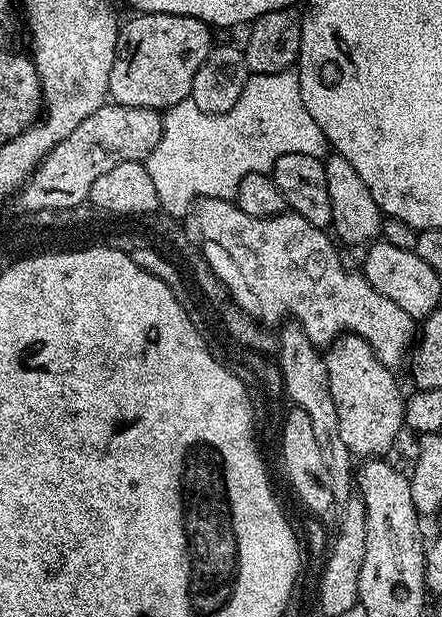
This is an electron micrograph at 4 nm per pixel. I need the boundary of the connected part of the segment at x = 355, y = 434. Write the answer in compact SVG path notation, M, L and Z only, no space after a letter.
M341 334L330 346L326 347L323 354L323 363L329 372L329 388L333 396L333 404L337 404L337 420L341 428L341 440L345 440L345 448L349 448L352 455L363 460L375 460L383 454L395 442L399 433L404 433L405 423L403 420L403 408L405 405L405 394L399 391L395 383L392 367L381 364L369 348L365 340L356 334Z

